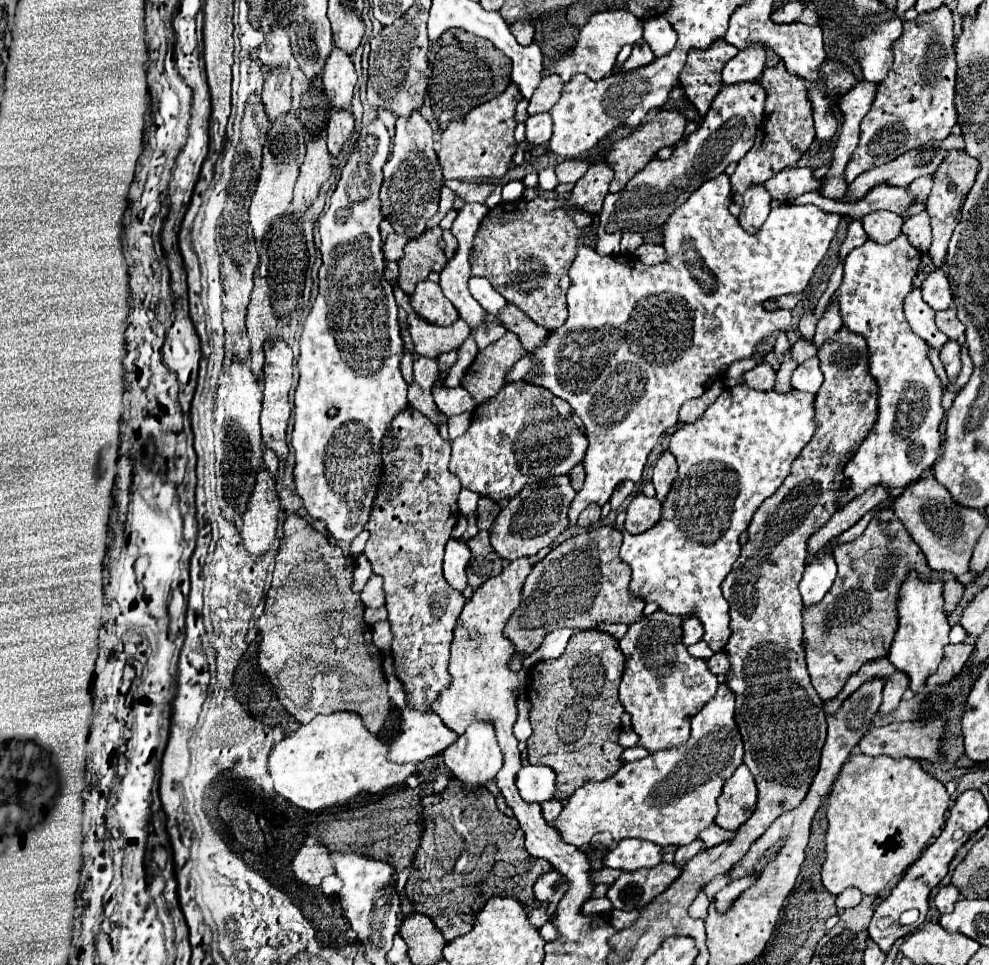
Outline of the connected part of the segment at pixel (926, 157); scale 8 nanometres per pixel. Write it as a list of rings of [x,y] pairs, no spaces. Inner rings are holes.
[[[950,136],[946,140],[940,140],[940,142],[930,142],[930,144],[924,144],[922,148],[914,148],[902,156],[898,156],[896,160],[888,162],[888,164],[882,164],[878,168],[872,168],[864,174],[860,174],[850,186],[848,186],[848,192],[846,192],[846,200],[848,202],[854,202],[854,200],[860,200],[866,196],[866,192],[874,186],[874,184],[880,184],[880,182],[886,182],[890,186],[908,186],[912,180],[920,178],[920,176],[930,176],[938,170],[938,166],[942,164],[942,160],[946,158],[946,154],[950,150],[964,150],[964,138],[962,136]]]

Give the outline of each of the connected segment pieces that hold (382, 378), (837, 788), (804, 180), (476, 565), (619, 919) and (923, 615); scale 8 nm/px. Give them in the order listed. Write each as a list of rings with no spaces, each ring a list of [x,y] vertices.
[[[372,120],[368,126],[364,126],[358,134],[356,146],[348,158],[348,162],[342,168],[342,176],[338,180],[338,186],[330,198],[330,206],[322,212],[322,216],[318,218],[318,232],[320,232],[320,252],[322,252],[322,266],[318,272],[318,280],[320,280],[320,290],[318,296],[314,300],[314,306],[304,322],[304,330],[300,336],[300,358],[298,358],[298,386],[296,386],[296,394],[294,394],[294,430],[292,430],[292,448],[294,448],[294,484],[296,484],[296,494],[300,496],[308,516],[312,516],[314,520],[322,520],[326,522],[326,530],[330,534],[330,538],[334,538],[336,542],[348,542],[354,540],[372,510],[372,502],[376,498],[376,488],[382,476],[382,458],[380,458],[380,440],[386,436],[386,432],[390,430],[390,420],[408,406],[406,400],[406,392],[408,392],[408,384],[404,382],[402,374],[400,374],[400,358],[402,358],[402,338],[400,338],[400,330],[398,330],[398,306],[394,300],[394,292],[392,286],[388,284],[388,280],[384,278],[384,254],[382,254],[382,240],[380,240],[380,230],[378,224],[382,222],[382,214],[380,214],[380,184],[382,184],[382,166],[386,164],[390,156],[390,134],[384,126],[382,120]]]
[[[852,756],[840,770],[828,800],[828,828],[825,841],[826,858],[822,866],[822,882],[826,890],[838,896],[846,888],[858,888],[866,896],[882,896],[888,884],[900,878],[906,868],[916,862],[924,848],[944,828],[950,796],[946,788],[926,774],[916,760],[894,760],[890,756]]]
[[[788,168],[772,176],[768,182],[764,182],[766,190],[774,200],[790,202],[796,196],[804,192],[812,192],[820,188],[820,180],[814,180],[812,168]]]
[[[480,530],[474,538],[470,538],[466,546],[472,552],[468,564],[468,584],[476,590],[482,582],[502,572],[502,558],[490,546],[490,536],[484,530]]]
[[[614,910],[614,912],[608,912],[610,926],[614,926],[616,930],[622,930],[622,928],[632,926],[632,922],[634,922],[636,918],[638,918],[638,910],[632,910],[632,912],[624,912],[624,910]]]
[[[910,576],[902,584],[900,596],[898,596],[898,632],[892,640],[892,648],[888,654],[888,660],[894,664],[898,672],[904,672],[910,680],[912,692],[920,692],[920,688],[926,684],[926,678],[936,672],[936,668],[942,662],[944,646],[948,644],[948,632],[950,624],[944,616],[944,600],[942,600],[942,580],[924,582],[918,576]]]

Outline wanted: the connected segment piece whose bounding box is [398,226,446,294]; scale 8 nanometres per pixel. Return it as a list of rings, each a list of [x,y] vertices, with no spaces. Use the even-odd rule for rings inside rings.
[[[436,226],[424,232],[420,238],[410,240],[404,248],[404,256],[398,262],[400,266],[400,280],[398,286],[412,294],[414,286],[428,278],[430,272],[440,272],[446,264],[444,252],[438,248],[438,240],[442,238],[442,228]]]

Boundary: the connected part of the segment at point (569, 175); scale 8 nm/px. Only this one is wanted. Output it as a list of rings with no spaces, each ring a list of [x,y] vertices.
[[[564,160],[556,166],[556,176],[560,182],[576,182],[580,180],[588,168],[592,166],[592,162],[584,162],[584,160]]]

